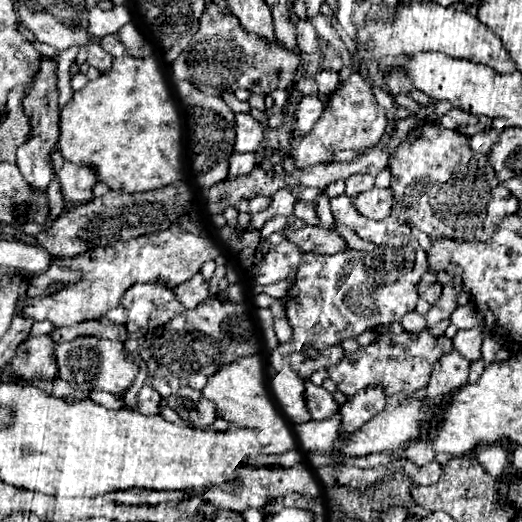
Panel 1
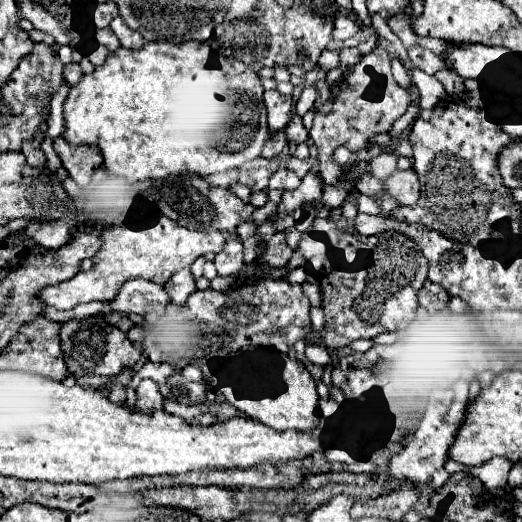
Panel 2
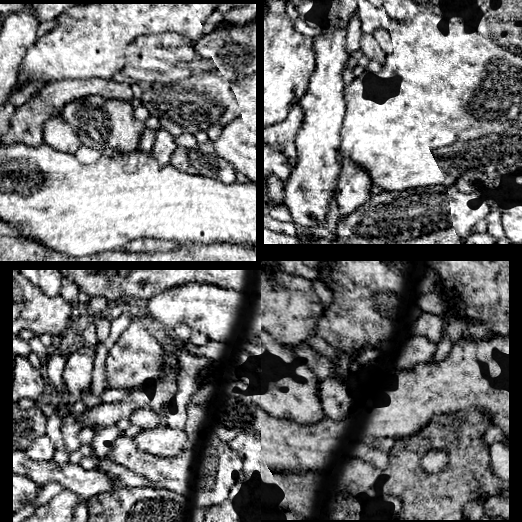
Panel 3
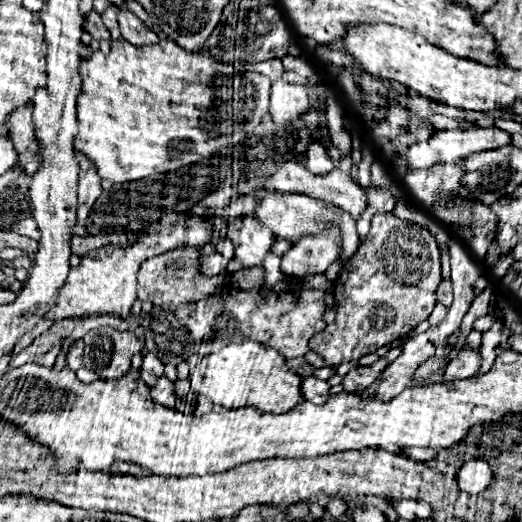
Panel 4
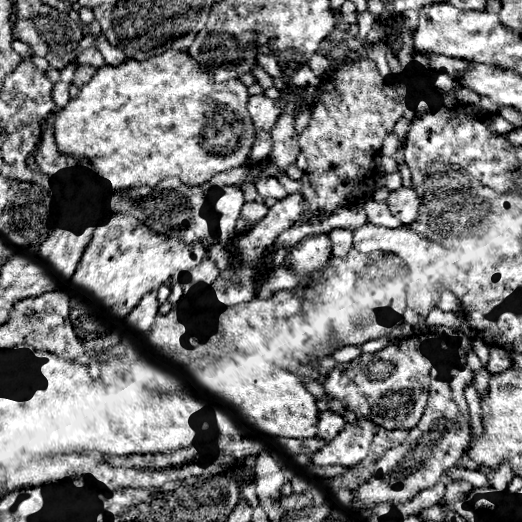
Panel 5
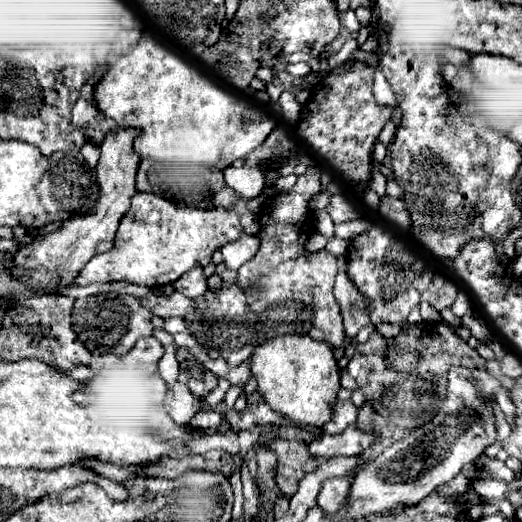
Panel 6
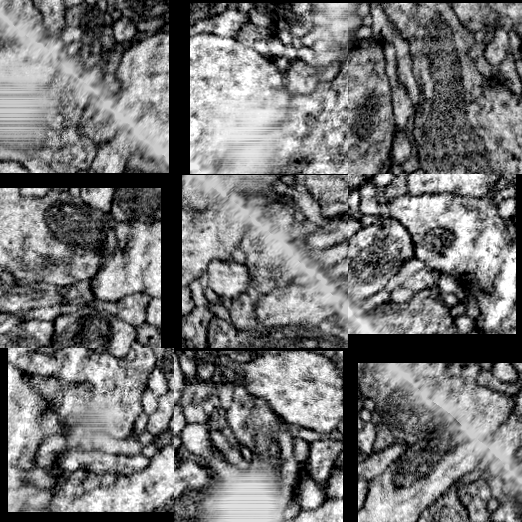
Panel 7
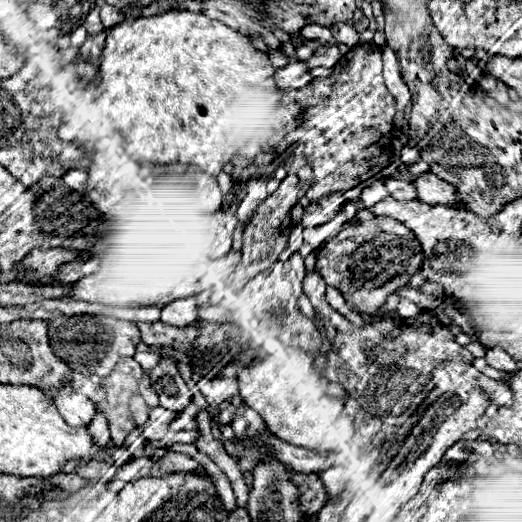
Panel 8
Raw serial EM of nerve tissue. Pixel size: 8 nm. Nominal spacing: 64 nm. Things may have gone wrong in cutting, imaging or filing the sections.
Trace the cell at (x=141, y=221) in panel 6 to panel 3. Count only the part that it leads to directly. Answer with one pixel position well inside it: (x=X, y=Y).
(x=90, y=37)

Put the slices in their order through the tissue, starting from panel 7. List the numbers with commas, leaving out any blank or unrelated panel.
7, 8, 6, 5, 2, 1, 3, 4

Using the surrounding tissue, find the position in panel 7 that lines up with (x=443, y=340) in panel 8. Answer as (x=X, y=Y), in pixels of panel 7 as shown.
(x=437, y=321)

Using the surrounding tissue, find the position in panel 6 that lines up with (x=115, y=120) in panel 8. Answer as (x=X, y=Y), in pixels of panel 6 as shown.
(x=144, y=114)

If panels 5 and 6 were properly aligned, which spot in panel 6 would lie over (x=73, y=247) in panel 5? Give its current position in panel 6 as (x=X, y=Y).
(x=110, y=218)

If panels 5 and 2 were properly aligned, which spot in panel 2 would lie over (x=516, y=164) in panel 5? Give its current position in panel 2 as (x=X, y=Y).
(x=518, y=149)

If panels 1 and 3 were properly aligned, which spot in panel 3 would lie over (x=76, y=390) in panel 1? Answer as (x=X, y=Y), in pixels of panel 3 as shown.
(x=92, y=146)

